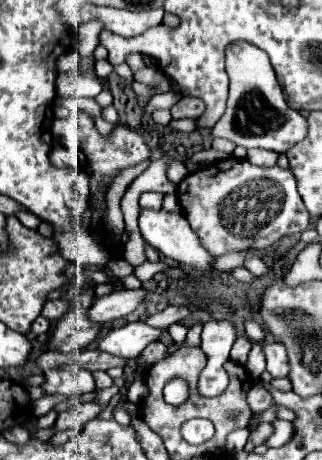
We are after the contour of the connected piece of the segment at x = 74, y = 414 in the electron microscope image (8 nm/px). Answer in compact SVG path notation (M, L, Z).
M95 402L84 403L84 405L78 405L74 409L68 409L66 411L66 417L58 417L56 421L56 429L58 431L64 431L64 429L70 429L74 425L85 425L88 421L94 419L102 411L100 405Z

